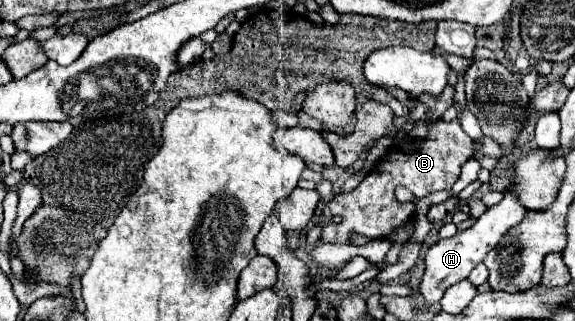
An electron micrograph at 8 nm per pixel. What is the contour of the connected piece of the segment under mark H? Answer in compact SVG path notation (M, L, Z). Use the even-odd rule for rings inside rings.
M504 193L504 199L492 207L488 207L486 213L470 229L458 231L454 237L440 239L438 243L434 243L424 257L426 269L424 269L422 283L420 283L420 293L422 293L424 301L428 305L438 303L448 287L466 279L470 275L470 271L478 263L484 261L488 251L494 249L494 245L498 245L498 241L506 235L506 231L510 231L514 225L518 225L522 221L524 213L526 213L526 207L522 207L522 203L512 193Z

